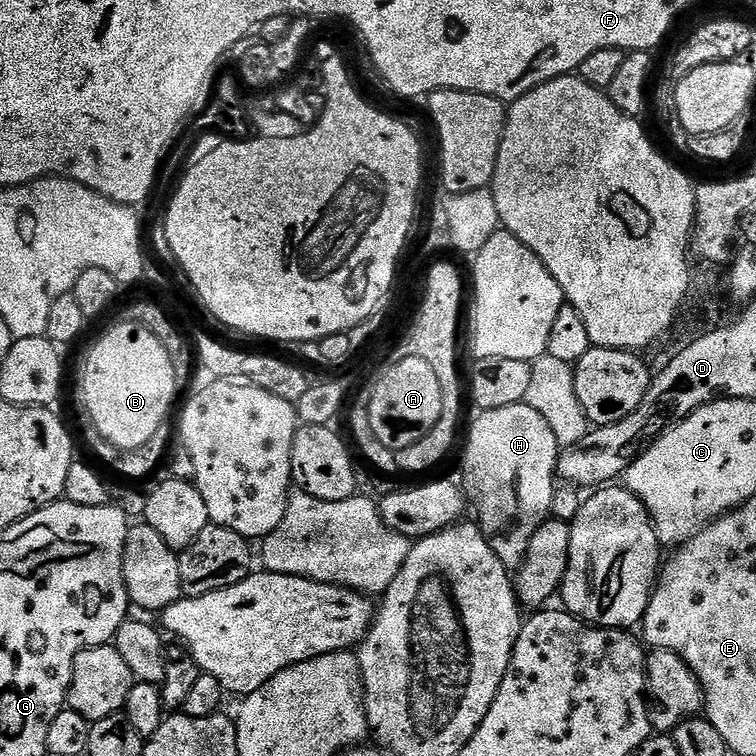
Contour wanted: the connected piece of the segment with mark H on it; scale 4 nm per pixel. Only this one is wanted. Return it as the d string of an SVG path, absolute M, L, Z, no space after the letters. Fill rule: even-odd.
M529 404L502 406L498 410L480 412L477 417L468 428L468 441L464 444L464 488L468 491L470 504L472 499L476 507L475 519L490 550L498 554L502 566L518 570L528 556L530 538L534 538L538 526L552 516L552 499L558 487L556 463L562 449L554 438L554 430L546 426L546 418Z

